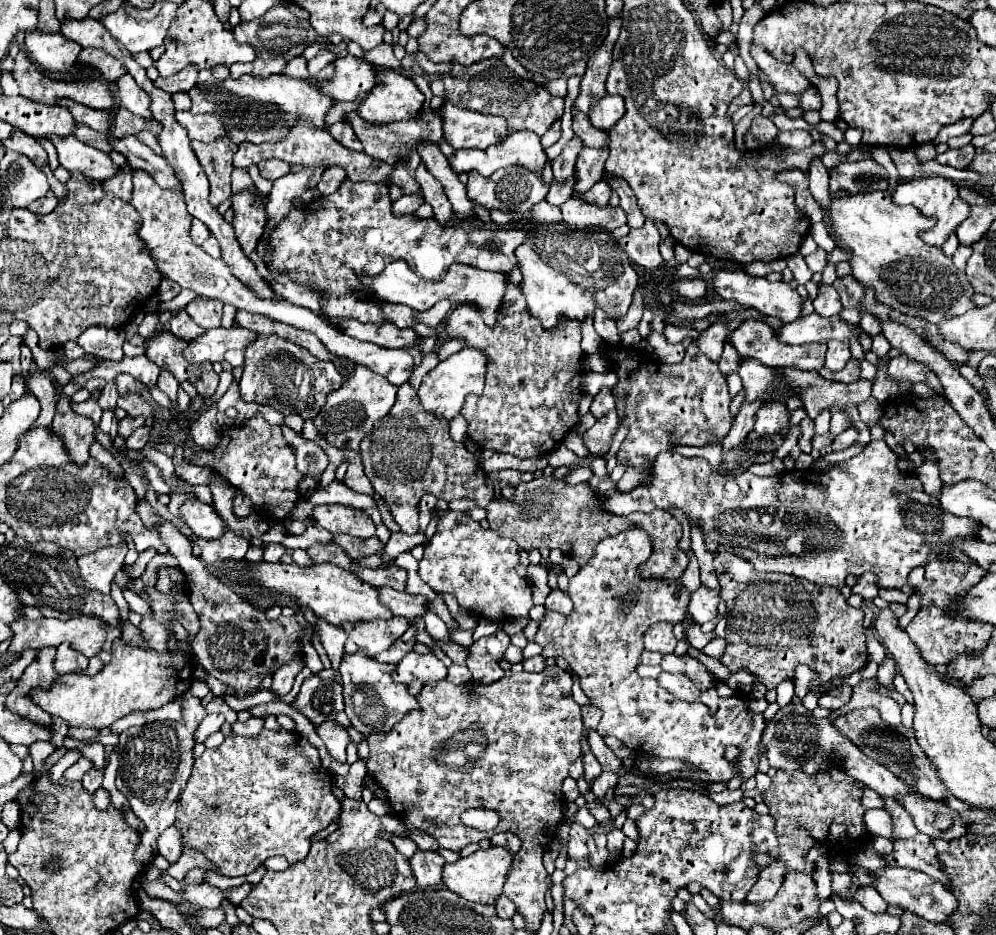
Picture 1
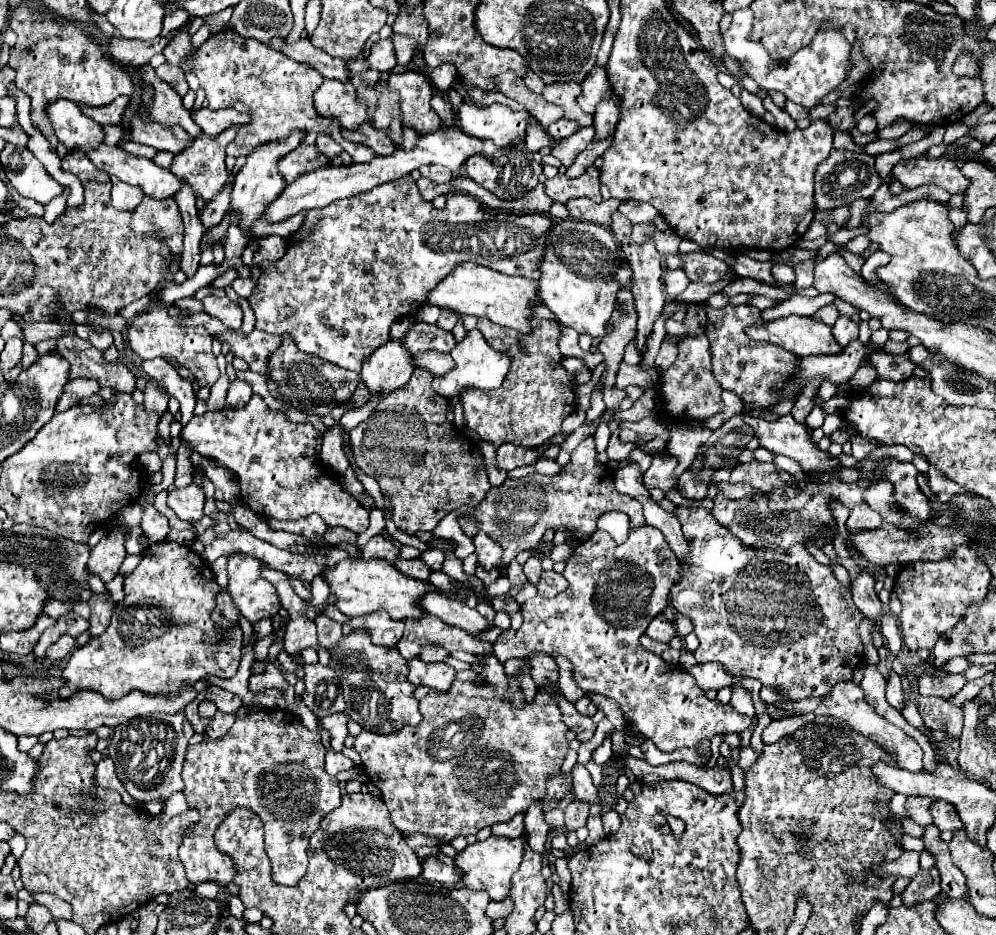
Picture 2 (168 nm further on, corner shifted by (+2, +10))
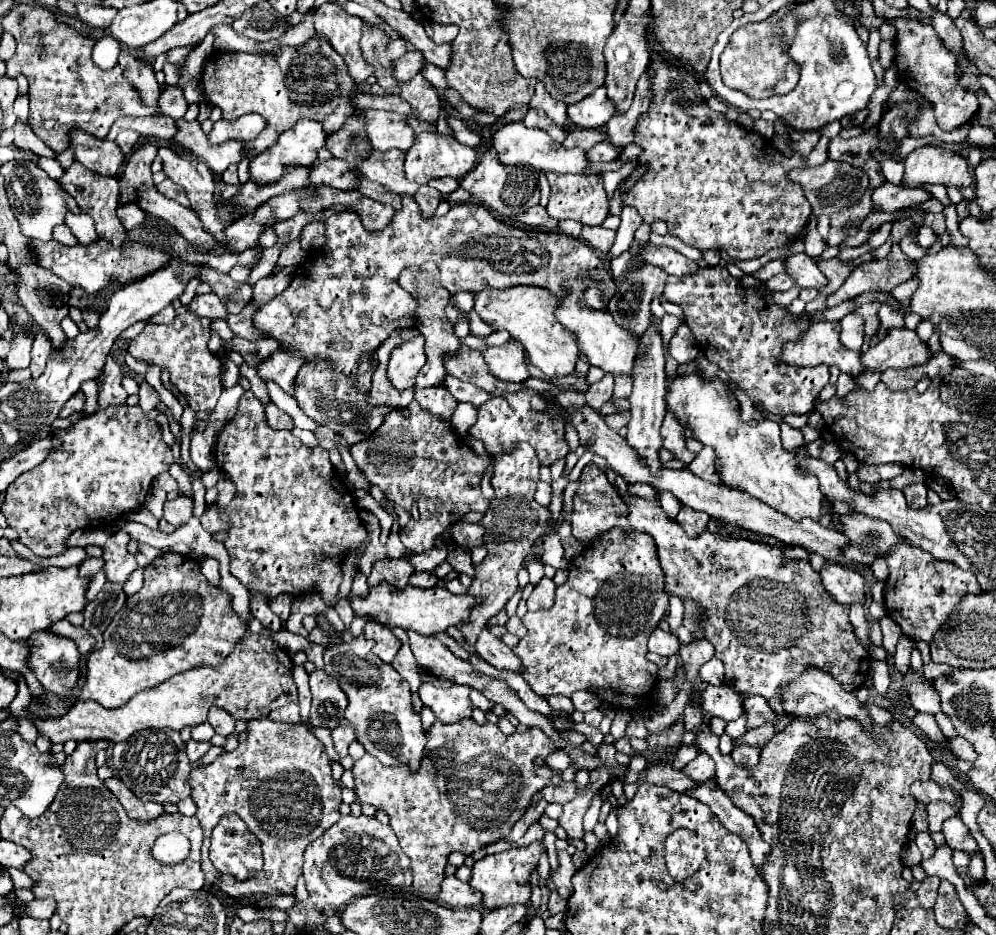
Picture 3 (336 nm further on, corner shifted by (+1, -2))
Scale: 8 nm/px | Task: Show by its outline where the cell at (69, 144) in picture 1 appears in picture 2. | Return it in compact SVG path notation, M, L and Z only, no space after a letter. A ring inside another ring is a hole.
M100 145L98 149L86 151L88 159L112 177L120 181L140 187L152 199L170 199L180 191L180 181L168 169L158 167L154 161L130 155L120 147Z

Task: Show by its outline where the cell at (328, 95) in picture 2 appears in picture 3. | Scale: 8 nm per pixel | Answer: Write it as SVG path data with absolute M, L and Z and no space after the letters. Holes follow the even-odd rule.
M365 111L365 133L367 141L373 149L387 151L387 149L401 149L407 151L413 145L413 131L407 127L405 117L399 113L387 113L387 111Z

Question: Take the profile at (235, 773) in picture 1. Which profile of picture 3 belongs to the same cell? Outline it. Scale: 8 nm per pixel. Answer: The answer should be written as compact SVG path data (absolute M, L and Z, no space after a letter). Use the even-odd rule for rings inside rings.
M265 719L249 721L249 737L239 743L235 751L219 755L211 765L193 767L189 773L191 799L197 805L197 819L203 827L205 839L201 847L201 871L211 885L215 869L207 857L213 827L223 815L237 813L263 845L265 865L261 875L243 881L223 877L221 891L231 897L265 895L295 895L297 879L303 875L305 847L323 835L333 823L341 819L341 787L331 777L331 759L323 743L299 723L281 723Z

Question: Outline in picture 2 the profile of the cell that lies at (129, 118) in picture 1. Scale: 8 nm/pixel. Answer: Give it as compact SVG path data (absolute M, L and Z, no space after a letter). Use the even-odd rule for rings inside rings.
M138 115L132 117L132 129L130 129L130 139L136 143L144 143L150 145L158 151L168 151L172 155L178 155L180 151L184 151L184 147L188 147L188 139L190 135L186 131L182 131L180 127L174 129L164 129L160 123L156 121L142 121Z

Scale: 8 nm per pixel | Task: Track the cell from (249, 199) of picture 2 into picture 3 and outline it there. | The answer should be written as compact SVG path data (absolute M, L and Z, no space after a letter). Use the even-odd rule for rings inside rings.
M299 119L291 129L287 129L279 141L265 149L261 155L257 155L257 159L253 159L249 163L249 173L251 173L251 181L255 181L255 185L263 187L263 185L273 185L277 183L283 175L285 175L285 167L291 165L291 163L297 163L301 167L305 165L311 165L315 159L317 159L317 151L325 145L325 131L321 127L321 123L317 121L309 121L309 119Z

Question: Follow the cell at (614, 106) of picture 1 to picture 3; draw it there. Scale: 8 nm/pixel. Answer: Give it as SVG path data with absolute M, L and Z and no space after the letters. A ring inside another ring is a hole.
M599 87L579 103L569 105L567 113L569 121L581 129L601 129L615 115L615 107L609 103L605 87Z

